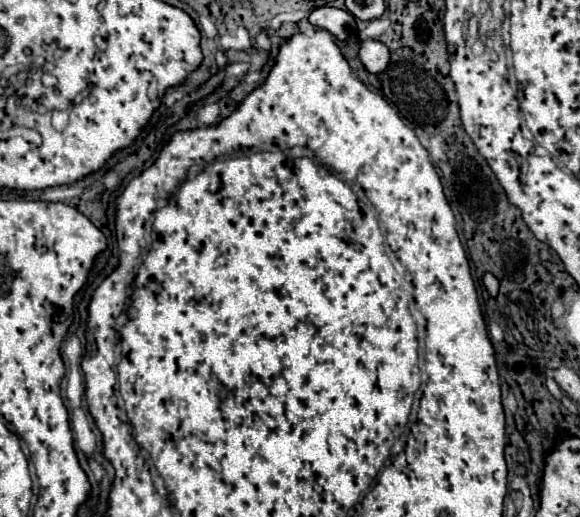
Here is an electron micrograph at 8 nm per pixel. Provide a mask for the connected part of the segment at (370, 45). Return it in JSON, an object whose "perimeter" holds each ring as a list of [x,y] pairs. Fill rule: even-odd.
{"perimeter":[[[364,40],[360,46],[360,60],[368,72],[378,74],[388,66],[390,54],[388,48],[378,40]]]}

